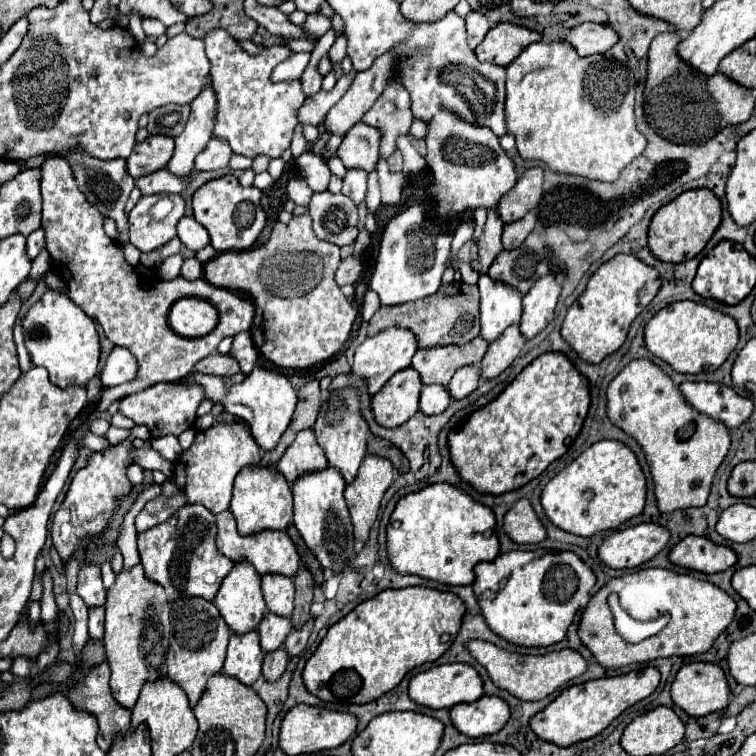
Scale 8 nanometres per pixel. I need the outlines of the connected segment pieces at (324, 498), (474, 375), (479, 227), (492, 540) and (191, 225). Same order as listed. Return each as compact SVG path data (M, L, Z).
M327 468L323 472L313 472L301 476L293 486L293 504L295 504L295 526L301 532L305 544L309 550L317 556L323 568L333 572L343 572L351 566L351 560L355 558L353 548L353 524L349 518L349 510L343 498L345 480L341 474L333 468Z
M463 366L455 372L451 384L449 384L449 394L453 400L463 400L467 398L477 386L479 386L479 370L477 366Z
M477 208L475 209L475 212L473 212L473 216L475 222L473 241L477 242L477 240L483 233L483 227L486 222L487 210L485 210L484 208Z
M431 484L419 492L407 494L395 506L391 522L399 520L401 526L387 528L387 550L391 566L401 574L417 574L429 580L437 580L449 586L465 586L475 580L475 564L491 562L499 554L499 538L495 530L495 514L489 506L473 500L465 490L451 484Z
M183 216L177 224L177 236L181 242L191 248L191 250L201 250L209 244L209 232L193 218L193 216Z

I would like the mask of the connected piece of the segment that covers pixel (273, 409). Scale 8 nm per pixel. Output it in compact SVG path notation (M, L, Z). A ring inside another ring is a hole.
M255 368L243 382L231 384L231 386L227 386L223 378L203 376L197 372L177 380L175 384L201 386L207 400L211 400L213 404L221 404L225 408L225 412L229 412L229 414L233 414L249 424L251 434L257 440L261 450L273 450L273 446L279 444L279 438L287 430L287 426L293 418L293 412L295 412L295 404L297 404L297 392L291 386L291 382L285 376L271 372L271 370L263 370L263 368Z

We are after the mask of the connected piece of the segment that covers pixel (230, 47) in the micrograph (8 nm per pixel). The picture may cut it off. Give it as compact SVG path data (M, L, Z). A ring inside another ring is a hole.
M215 28L205 36L205 52L211 60L211 80L215 92L215 128L213 136L225 140L235 154L255 158L259 154L269 158L281 158L291 146L293 132L299 124L297 112L305 102L301 80L271 82L273 68L289 56L287 46L271 46L261 54L247 54L231 34L223 28Z

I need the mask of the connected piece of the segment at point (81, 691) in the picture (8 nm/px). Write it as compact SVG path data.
M107 662L95 666L79 684L75 684L69 690L69 700L77 710L89 712L97 718L99 722L99 736L97 736L97 744L103 752L109 752L115 736L125 736L125 732L131 728L131 710L119 706L119 702L115 702L115 698L111 696L111 688L109 688L109 676L111 676L111 668L107 666Z

